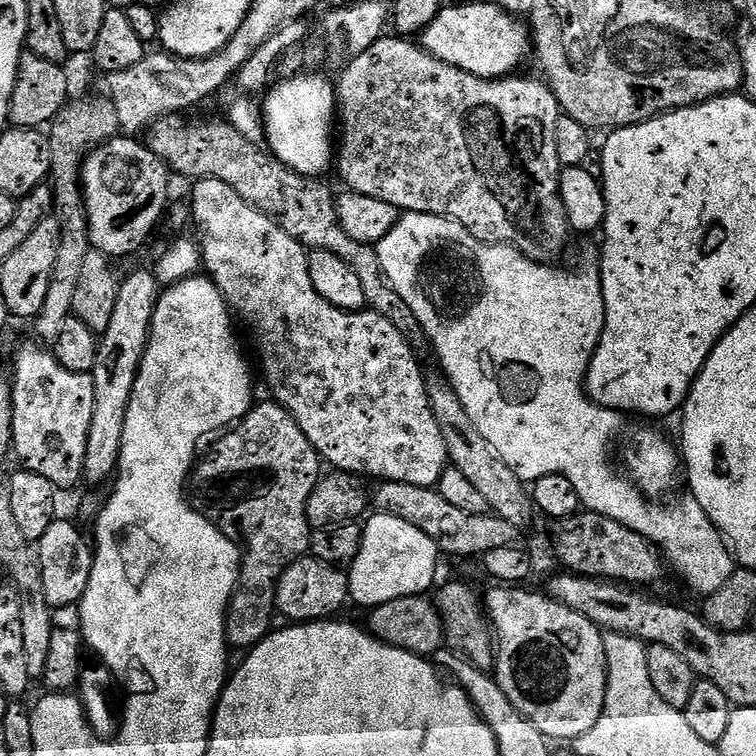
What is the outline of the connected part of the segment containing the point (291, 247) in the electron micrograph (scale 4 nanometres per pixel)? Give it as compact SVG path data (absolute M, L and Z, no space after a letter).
M200 178L195 181L192 188L192 200L190 199L190 216L200 227L204 235L202 243L202 268L210 277L213 284L224 296L225 303L237 317L241 316L246 323L252 327L252 336L256 339L256 348L261 352L260 364L264 367L264 376L272 387L271 399L285 408L289 414L298 422L302 434L306 434L308 441L314 446L314 450L320 455L325 465L331 466L337 472L351 472L352 475L361 478L373 476L376 482L402 482L410 486L435 489L440 483L445 468L449 467L448 451L446 442L442 438L442 429L434 418L434 412L428 401L426 390L425 369L420 369L417 353L407 344L406 338L398 332L392 322L388 322L381 314L369 310L358 312L344 312L338 306L326 302L318 290L310 282L308 273L309 253L303 244L299 244L286 230L282 230L272 217L265 212L259 212L252 204L247 204L238 193L226 182L211 178Z

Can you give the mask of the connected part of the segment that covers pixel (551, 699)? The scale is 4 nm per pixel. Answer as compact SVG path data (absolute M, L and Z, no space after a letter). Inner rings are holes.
M492 586L486 596L486 615L494 633L496 685L514 707L549 741L575 742L600 720L608 689L608 665L604 662L604 636L585 616L562 606L547 595L523 592L520 586Z

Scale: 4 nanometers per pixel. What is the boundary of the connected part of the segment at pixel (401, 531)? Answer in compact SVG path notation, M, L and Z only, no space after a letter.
M385 512L369 515L367 520L368 525L365 523L362 528L358 554L346 572L351 603L371 610L403 596L427 593L436 576L436 559L442 556L435 542L422 534L418 526L410 526L410 522Z

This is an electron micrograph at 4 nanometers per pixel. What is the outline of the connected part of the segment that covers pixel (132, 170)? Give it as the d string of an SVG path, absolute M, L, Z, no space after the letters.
M113 138L99 148L93 148L84 158L82 183L84 185L84 210L88 215L88 242L95 251L109 258L128 256L144 244L144 239L156 228L160 219L165 219L168 200L168 176L170 169L162 158L152 153L151 148L140 144L139 139Z

